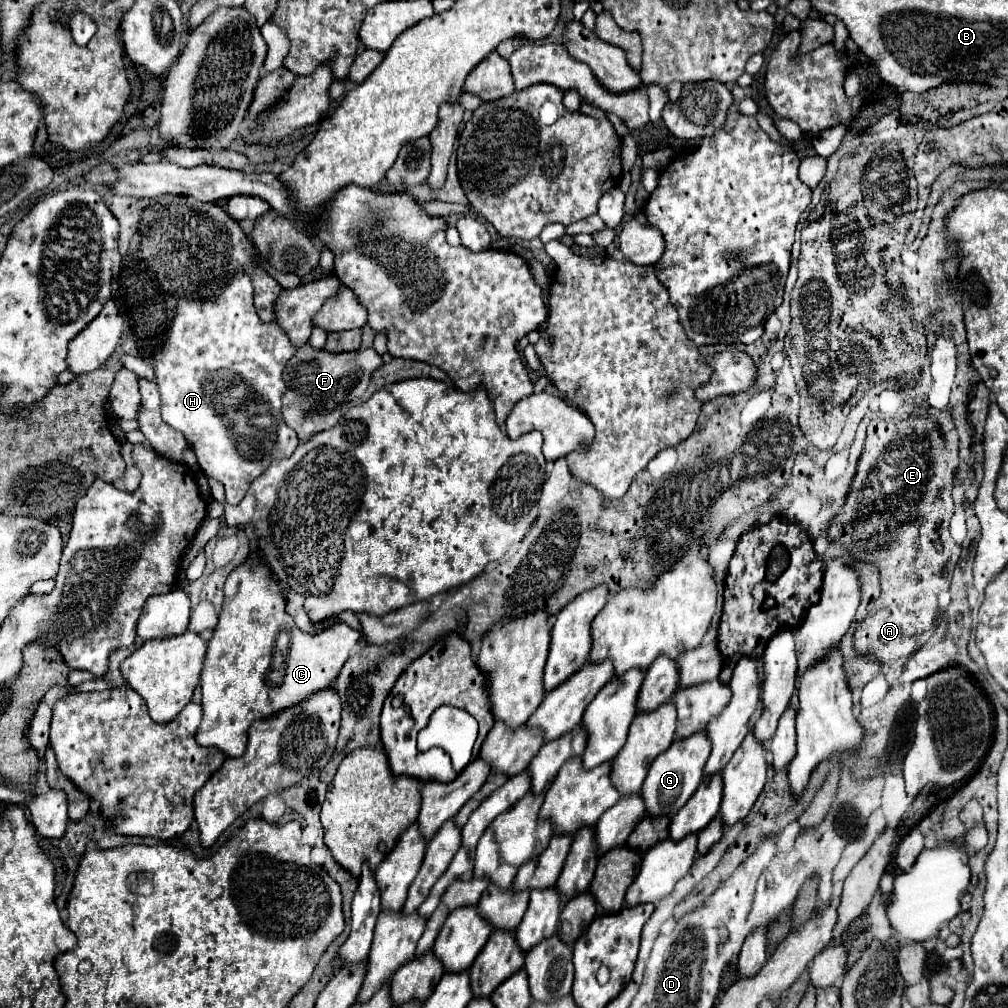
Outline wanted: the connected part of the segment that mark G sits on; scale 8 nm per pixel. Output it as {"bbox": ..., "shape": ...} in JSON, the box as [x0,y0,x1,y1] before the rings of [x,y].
{"bbox":[642,730,710,816],"shape":[[[698,730],[698,734],[694,732],[688,738],[678,738],[652,762],[642,784],[642,796],[646,802],[646,812],[650,816],[674,816],[680,806],[686,804],[688,798],[696,792],[698,784],[702,782],[702,766],[710,756],[710,740],[706,736],[706,730]]]}

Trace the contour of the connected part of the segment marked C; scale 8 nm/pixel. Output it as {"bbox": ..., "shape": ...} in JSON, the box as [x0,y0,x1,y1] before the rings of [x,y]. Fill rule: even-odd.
{"bbox":[196,556,360,758],"shape":[[[258,556],[248,558],[244,566],[238,566],[226,582],[226,598],[222,606],[222,616],[214,630],[212,640],[208,642],[208,656],[204,662],[200,688],[202,688],[202,722],[196,730],[196,742],[200,746],[214,746],[230,758],[238,758],[246,748],[246,730],[254,720],[276,716],[278,712],[296,706],[302,700],[308,700],[320,690],[326,690],[338,678],[344,662],[348,660],[352,648],[360,640],[360,632],[350,628],[348,624],[332,624],[318,636],[310,636],[302,632],[292,616],[286,614],[284,592],[270,574],[266,574],[266,566],[258,562]]]}

